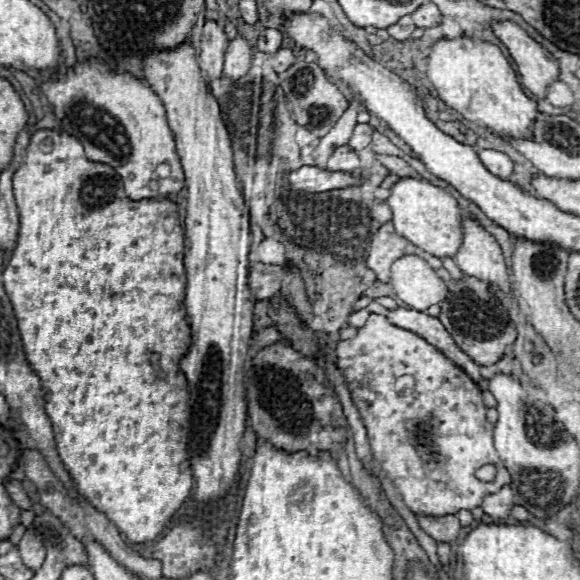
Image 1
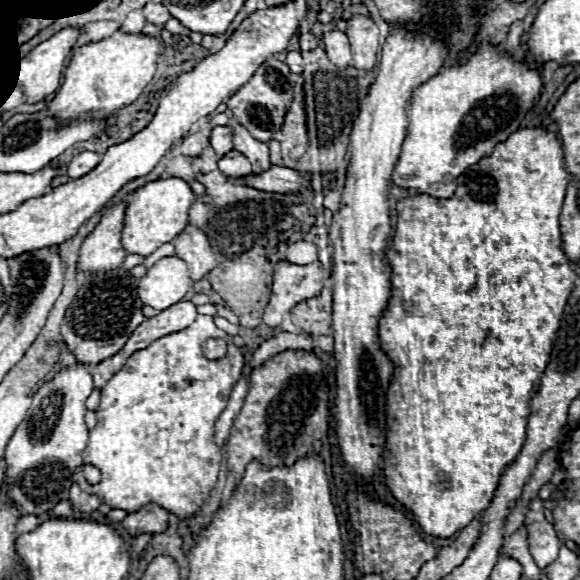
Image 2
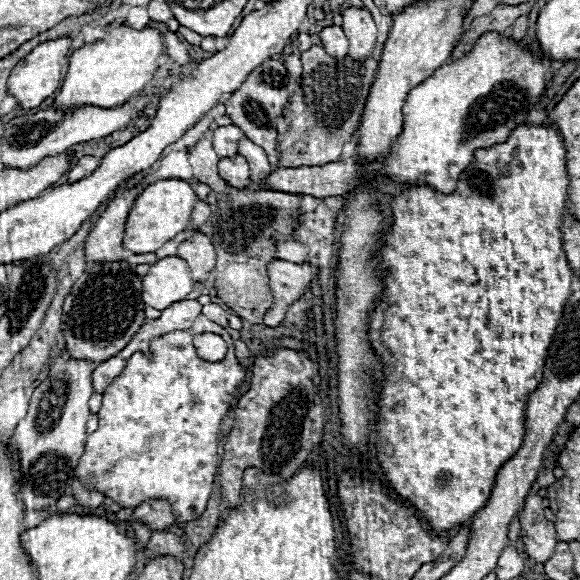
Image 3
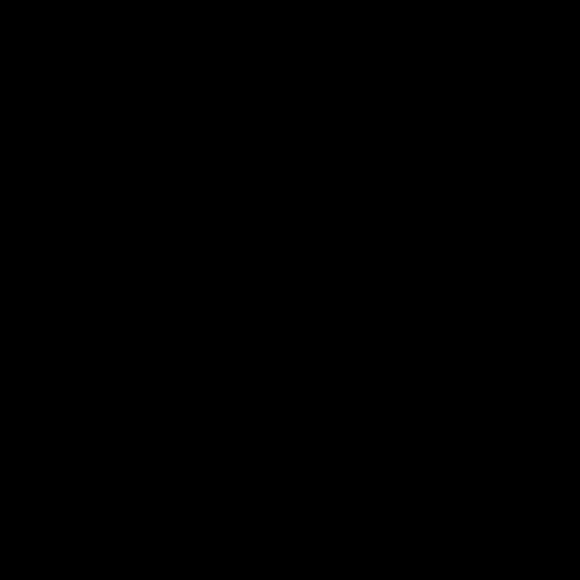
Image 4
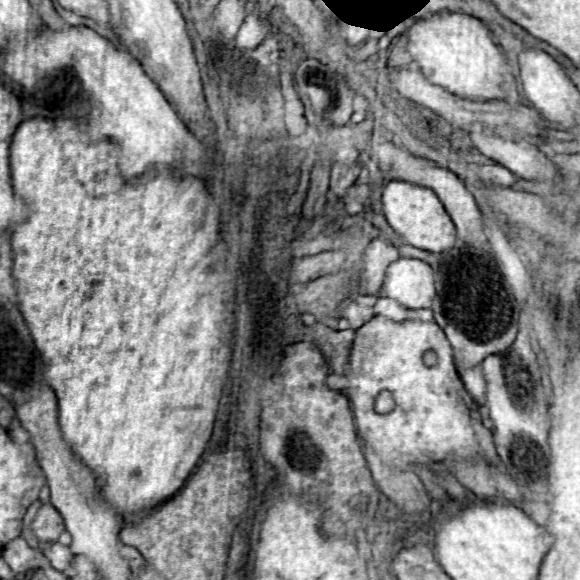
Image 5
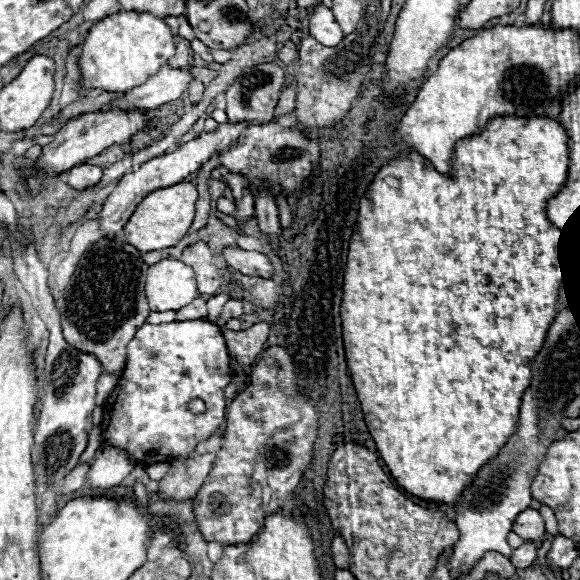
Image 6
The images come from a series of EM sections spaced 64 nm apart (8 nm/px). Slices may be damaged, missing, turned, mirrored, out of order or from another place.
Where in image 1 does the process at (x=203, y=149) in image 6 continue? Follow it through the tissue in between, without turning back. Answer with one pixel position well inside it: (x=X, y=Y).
(x=479, y=257)

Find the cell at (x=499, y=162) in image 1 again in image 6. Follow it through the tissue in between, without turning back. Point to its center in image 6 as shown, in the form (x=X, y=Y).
(x=82, y=178)

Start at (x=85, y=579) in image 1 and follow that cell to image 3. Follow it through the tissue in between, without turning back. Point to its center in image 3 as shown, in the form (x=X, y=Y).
(x=510, y=566)

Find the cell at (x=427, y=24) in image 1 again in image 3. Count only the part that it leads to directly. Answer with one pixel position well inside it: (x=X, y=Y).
(x=159, y=11)

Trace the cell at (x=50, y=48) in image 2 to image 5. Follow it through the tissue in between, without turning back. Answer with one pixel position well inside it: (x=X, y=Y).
(x=545, y=86)

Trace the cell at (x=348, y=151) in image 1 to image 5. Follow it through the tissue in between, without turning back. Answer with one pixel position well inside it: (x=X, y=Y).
(x=340, y=177)

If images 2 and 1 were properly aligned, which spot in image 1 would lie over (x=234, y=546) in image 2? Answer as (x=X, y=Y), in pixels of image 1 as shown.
(x=345, y=546)

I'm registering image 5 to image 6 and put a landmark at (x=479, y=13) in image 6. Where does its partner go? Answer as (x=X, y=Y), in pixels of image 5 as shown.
(x=100, y=13)

